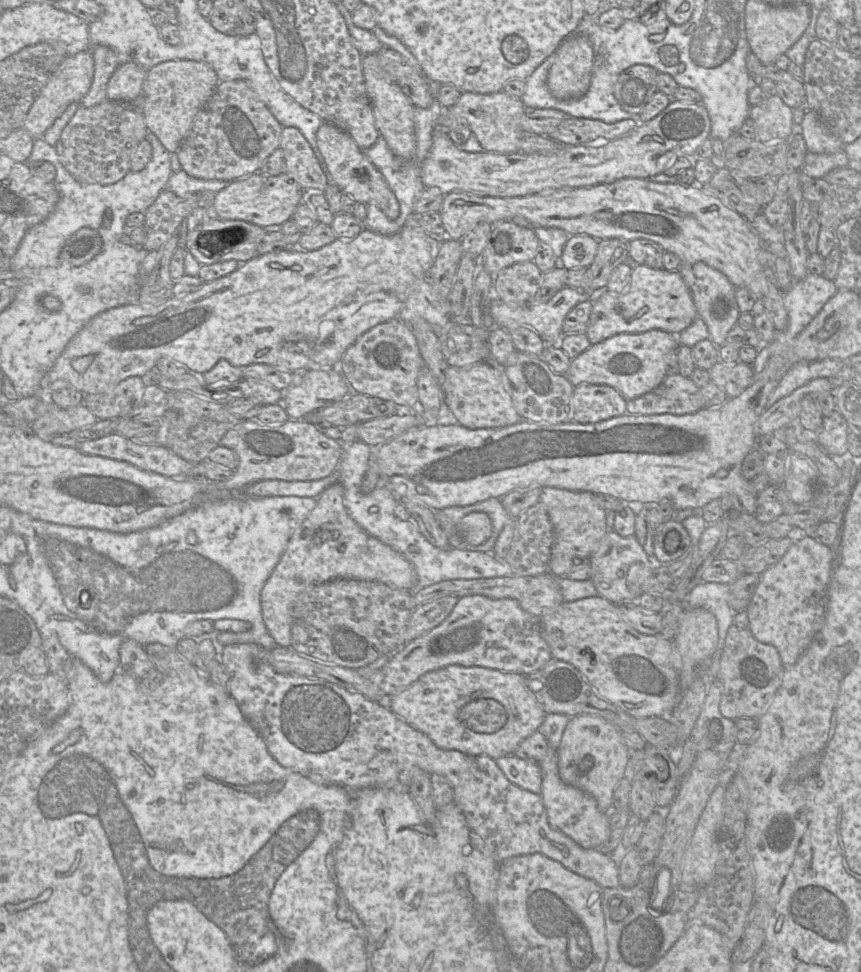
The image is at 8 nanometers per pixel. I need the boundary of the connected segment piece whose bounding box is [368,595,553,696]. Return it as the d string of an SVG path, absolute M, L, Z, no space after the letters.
M482 595L464 596L458 599L450 615L437 627L398 648L389 662L373 673L370 679L385 696L393 696L409 687L422 675L449 665L480 666L503 672L530 675L553 659L542 635L541 617L535 616L512 598L492 599Z

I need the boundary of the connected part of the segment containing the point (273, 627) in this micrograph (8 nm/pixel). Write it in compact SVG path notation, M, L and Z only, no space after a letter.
M340 483L326 488L317 505L295 529L286 550L261 591L262 616L277 646L290 647L293 608L297 599L311 587L335 579L378 581L397 589L414 591L416 573L400 553L364 531L344 506Z

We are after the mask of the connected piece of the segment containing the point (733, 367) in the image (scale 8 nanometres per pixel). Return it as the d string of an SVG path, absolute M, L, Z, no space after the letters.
M718 361L709 370L710 381L721 387L728 398L739 396L754 381L752 365L742 362L724 364Z

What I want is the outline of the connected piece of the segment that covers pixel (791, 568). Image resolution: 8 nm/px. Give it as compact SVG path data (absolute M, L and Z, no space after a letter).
M805 536L796 538L784 556L760 577L745 609L752 635L773 645L784 667L795 664L823 627L828 611L833 548Z

